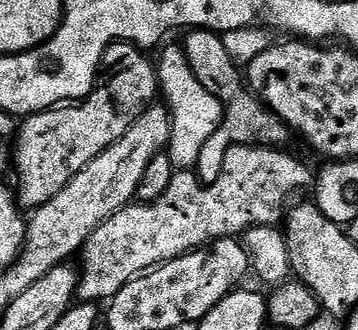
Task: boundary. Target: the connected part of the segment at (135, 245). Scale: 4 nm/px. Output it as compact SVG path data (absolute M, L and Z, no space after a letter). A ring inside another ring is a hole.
M234 144L227 148L222 172L211 184L203 184L193 171L175 171L160 198L151 204L127 204L90 235L80 253L77 299L108 302L128 282L186 252L216 240L241 237L250 228L281 225L293 196L305 188L313 189L315 183L315 173L308 165L289 156L286 150L264 148L261 144Z

